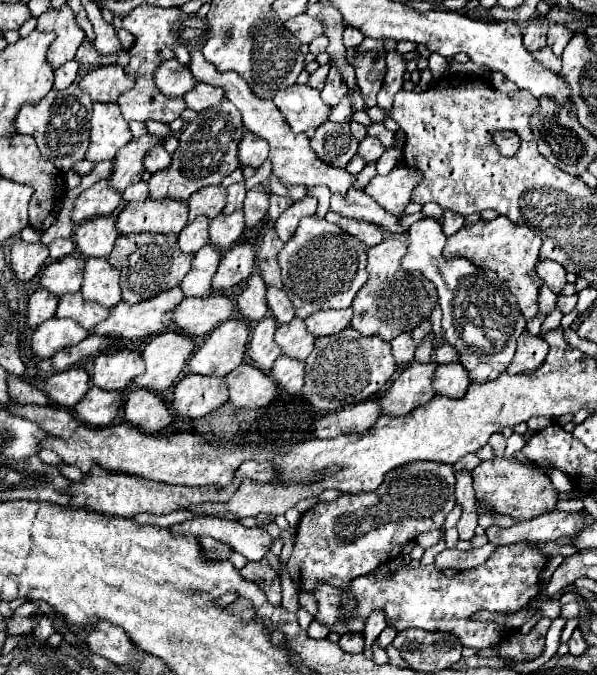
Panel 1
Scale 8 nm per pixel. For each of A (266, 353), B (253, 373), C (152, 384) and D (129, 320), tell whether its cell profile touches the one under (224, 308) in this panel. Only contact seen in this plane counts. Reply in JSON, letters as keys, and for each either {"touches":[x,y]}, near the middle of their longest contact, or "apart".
{"A":"apart","B":"apart","C":{"touches":[181,331]},"D":{"touches":[173,312]}}

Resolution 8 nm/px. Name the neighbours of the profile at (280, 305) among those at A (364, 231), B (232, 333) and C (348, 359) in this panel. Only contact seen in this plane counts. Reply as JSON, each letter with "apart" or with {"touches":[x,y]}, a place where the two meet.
{"A":"apart","B":"apart","C":"apart"}

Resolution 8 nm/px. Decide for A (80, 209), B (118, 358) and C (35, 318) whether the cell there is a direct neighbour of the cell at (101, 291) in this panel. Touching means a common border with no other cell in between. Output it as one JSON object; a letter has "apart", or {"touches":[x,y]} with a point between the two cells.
{"A":"apart","B":"apart","C":"apart"}

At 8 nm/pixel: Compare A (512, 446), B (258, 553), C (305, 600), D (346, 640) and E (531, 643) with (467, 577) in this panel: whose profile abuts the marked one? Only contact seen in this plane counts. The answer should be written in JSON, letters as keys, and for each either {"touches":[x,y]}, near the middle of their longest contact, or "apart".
{"A":"apart","B":"apart","C":{"touches":[317,602]},"D":{"touches":[352,631]},"E":{"touches":[502,637]}}

